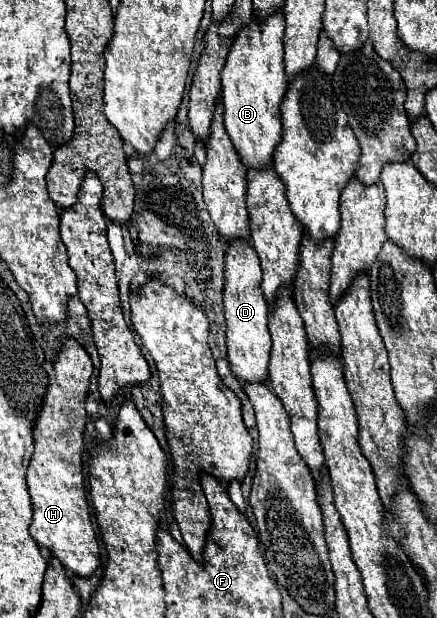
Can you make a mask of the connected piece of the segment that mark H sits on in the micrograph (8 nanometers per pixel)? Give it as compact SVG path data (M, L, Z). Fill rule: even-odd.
M65 338L53 364L55 380L49 382L39 418L33 426L35 452L27 468L27 488L33 502L29 532L35 542L57 556L63 566L83 578L99 566L99 544L91 522L91 510L83 488L83 430L87 424L85 396L93 362L75 338Z

